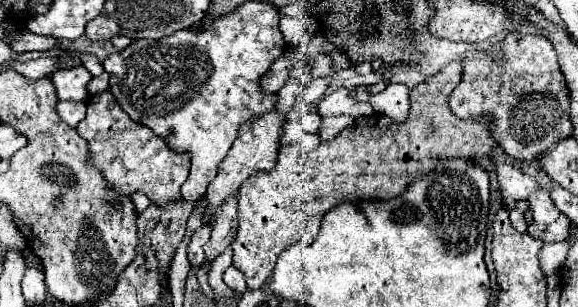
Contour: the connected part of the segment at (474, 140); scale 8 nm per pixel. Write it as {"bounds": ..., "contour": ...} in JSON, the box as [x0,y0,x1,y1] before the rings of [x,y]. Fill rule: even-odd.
{"bounds":[232,61,496,289],"contour":[[[460,61],[446,65],[440,73],[428,77],[424,83],[416,85],[410,91],[410,115],[404,123],[394,123],[392,119],[374,113],[370,117],[360,117],[352,125],[340,131],[334,141],[320,143],[314,151],[306,153],[300,145],[282,145],[278,151],[278,163],[270,173],[256,173],[254,177],[246,179],[238,193],[238,213],[240,213],[240,229],[232,243],[234,261],[232,265],[244,273],[248,289],[260,289],[272,267],[276,265],[280,253],[298,243],[306,241],[312,243],[318,235],[320,221],[332,207],[340,203],[352,203],[358,199],[392,199],[398,197],[408,183],[416,177],[424,177],[430,173],[440,157],[470,157],[486,155],[496,147],[496,141],[490,137],[488,127],[480,125],[478,121],[462,121],[452,115],[448,107],[448,95],[460,83]]]}

